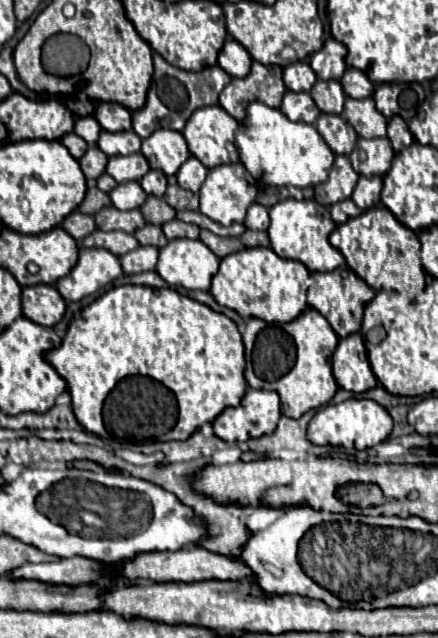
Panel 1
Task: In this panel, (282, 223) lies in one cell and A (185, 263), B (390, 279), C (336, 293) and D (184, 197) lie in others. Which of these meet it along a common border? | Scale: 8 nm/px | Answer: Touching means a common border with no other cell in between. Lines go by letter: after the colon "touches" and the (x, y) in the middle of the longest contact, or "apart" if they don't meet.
A: apart
B: touches (335, 246)
C: touches (329, 270)
D: apart

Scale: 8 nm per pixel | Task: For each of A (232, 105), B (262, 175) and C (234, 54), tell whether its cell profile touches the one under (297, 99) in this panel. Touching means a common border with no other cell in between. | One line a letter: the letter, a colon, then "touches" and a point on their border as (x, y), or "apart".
A: touches (282, 98)
B: touches (293, 120)
C: apart

